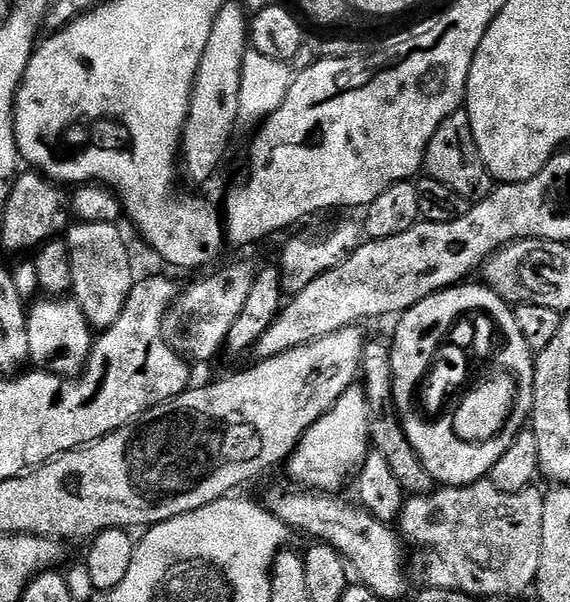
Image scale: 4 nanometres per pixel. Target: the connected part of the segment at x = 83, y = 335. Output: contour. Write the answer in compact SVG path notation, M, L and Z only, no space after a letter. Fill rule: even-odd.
M44 296L41 302L36 302L27 307L26 340L30 342L28 353L31 365L38 370L45 370L48 374L62 374L75 376L84 369L88 363L88 353L92 351L94 331L89 326L82 308L71 297L68 296Z

